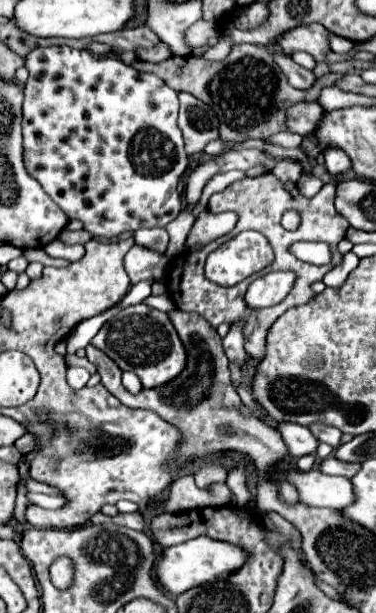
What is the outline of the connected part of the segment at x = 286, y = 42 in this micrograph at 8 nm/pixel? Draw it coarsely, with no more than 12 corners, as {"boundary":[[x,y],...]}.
{"boundary":[[320,23],[294,27],[276,39],[286,55],[306,51],[318,63],[330,49]]}

